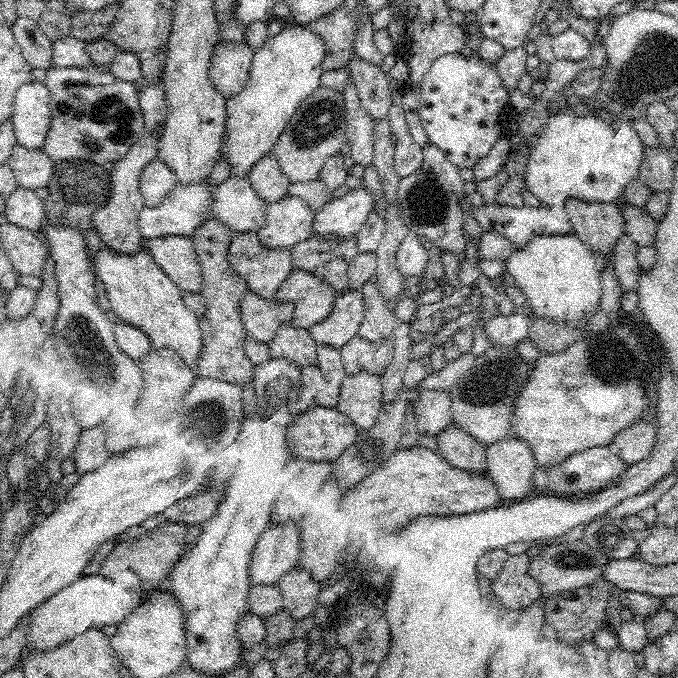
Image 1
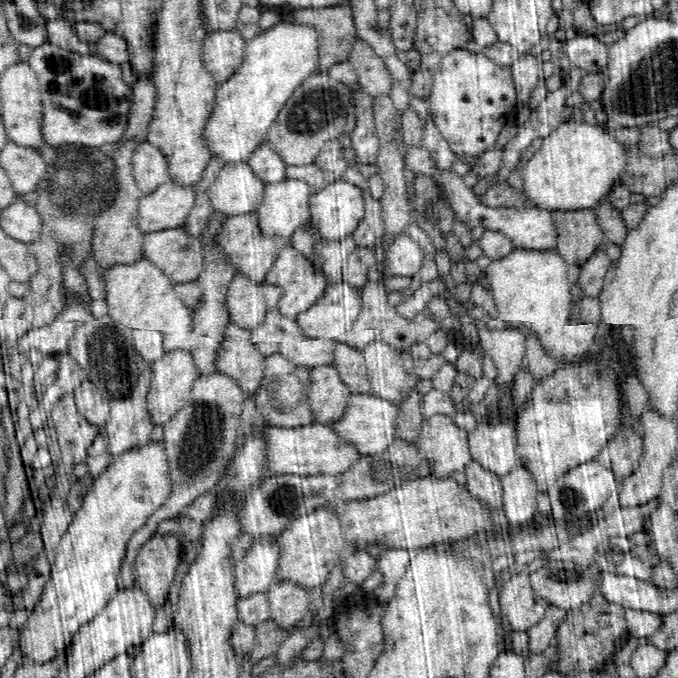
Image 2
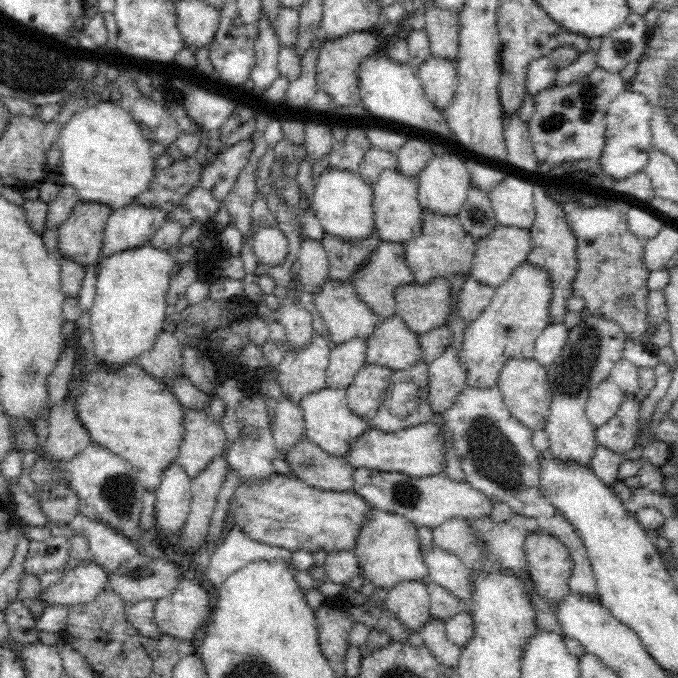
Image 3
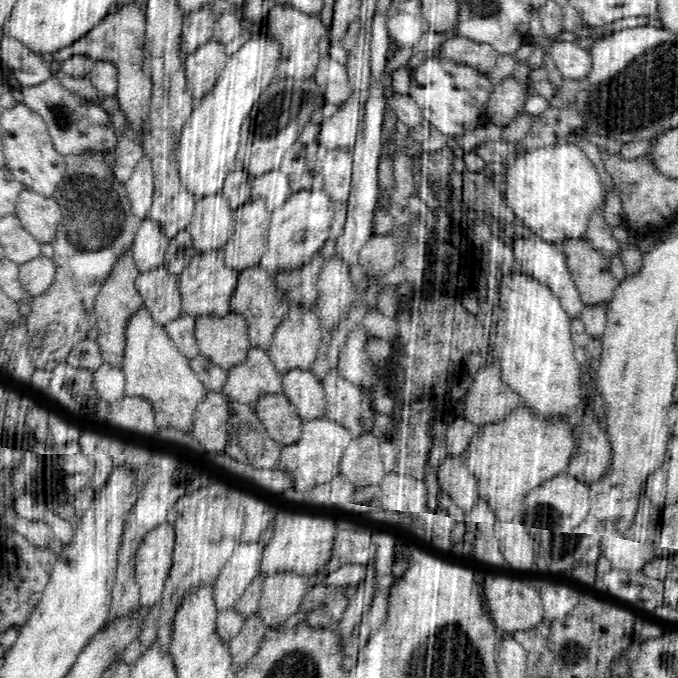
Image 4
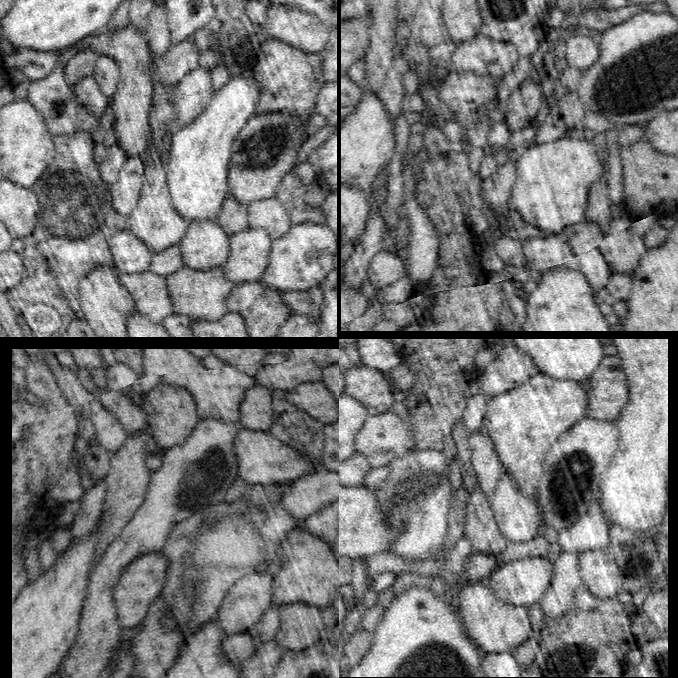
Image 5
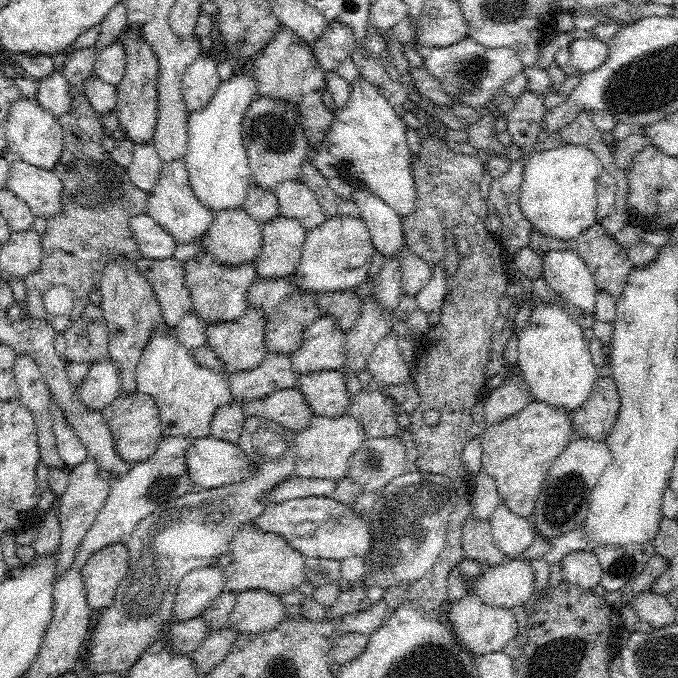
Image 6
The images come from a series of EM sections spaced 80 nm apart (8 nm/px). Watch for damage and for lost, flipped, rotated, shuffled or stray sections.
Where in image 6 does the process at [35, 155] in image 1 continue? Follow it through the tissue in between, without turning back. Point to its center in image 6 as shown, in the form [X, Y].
[39, 187]

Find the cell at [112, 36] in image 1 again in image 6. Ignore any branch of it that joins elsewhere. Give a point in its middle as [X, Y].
[138, 106]

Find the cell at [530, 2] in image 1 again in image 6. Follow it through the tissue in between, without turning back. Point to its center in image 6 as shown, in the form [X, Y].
[514, 13]

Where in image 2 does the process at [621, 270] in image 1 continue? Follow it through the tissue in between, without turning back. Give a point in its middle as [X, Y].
[591, 276]

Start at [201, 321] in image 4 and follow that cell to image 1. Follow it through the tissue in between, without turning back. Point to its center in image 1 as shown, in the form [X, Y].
[263, 317]

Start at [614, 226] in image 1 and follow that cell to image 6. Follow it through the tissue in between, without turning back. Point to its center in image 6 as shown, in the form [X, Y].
[610, 264]

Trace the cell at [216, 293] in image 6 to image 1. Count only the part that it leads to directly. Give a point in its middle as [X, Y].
[264, 269]

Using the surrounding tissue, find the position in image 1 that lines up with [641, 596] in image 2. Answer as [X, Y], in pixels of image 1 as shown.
[635, 578]

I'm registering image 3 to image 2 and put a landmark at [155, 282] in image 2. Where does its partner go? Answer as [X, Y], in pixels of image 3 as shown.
[512, 278]

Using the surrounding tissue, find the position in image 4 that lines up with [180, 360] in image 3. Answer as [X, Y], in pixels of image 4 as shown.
[482, 386]

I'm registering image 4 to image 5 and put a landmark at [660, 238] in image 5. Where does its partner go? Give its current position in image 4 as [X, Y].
[633, 273]

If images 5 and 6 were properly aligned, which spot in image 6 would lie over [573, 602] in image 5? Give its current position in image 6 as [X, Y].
[561, 598]

